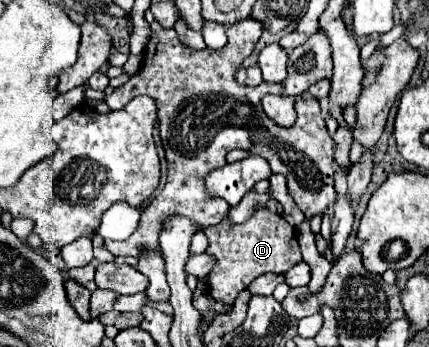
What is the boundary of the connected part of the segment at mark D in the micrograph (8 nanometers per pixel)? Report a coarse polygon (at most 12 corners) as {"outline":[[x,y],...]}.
{"outline":[[257,206],[209,226],[209,294],[233,304],[257,276],[301,262],[295,228]]}

